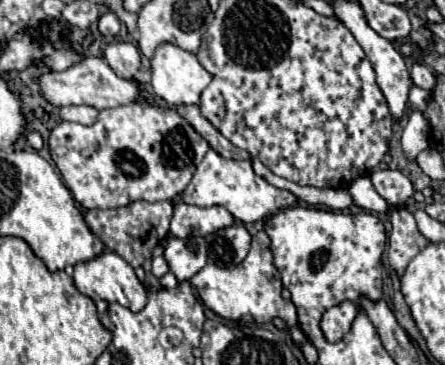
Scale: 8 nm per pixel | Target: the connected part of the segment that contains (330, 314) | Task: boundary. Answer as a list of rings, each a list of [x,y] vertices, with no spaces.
[[[342,301],[340,305],[326,309],[322,313],[322,321],[320,321],[320,329],[322,329],[324,337],[330,343],[340,341],[350,331],[356,315],[358,315],[358,305],[354,301]]]

